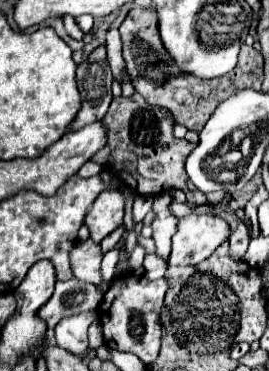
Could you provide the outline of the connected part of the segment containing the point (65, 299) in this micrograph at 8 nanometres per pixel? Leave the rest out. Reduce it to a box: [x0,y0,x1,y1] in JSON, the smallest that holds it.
[38,277,102,329]

